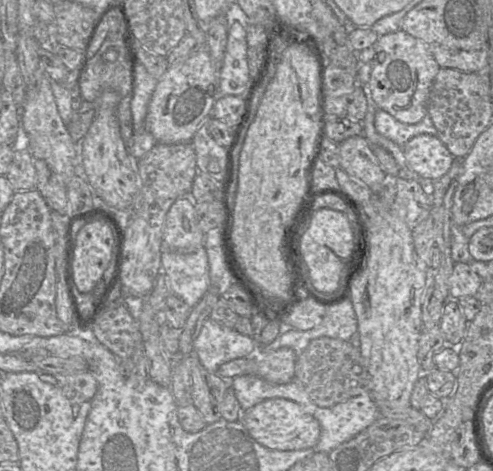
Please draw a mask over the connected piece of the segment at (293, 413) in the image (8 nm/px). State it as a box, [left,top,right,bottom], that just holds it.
[242,398,321,450]

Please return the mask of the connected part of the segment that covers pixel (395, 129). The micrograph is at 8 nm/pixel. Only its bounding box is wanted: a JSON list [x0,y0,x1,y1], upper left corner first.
[374,109,437,147]

